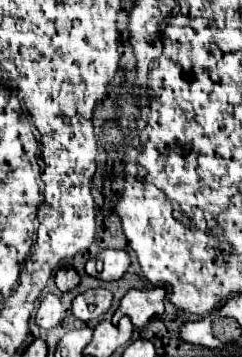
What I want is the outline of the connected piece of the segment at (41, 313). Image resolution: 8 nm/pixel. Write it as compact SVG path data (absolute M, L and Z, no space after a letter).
M46 295L38 307L38 313L36 313L36 323L38 327L42 329L52 329L56 327L60 321L64 319L64 309L62 309L62 303L56 295Z

